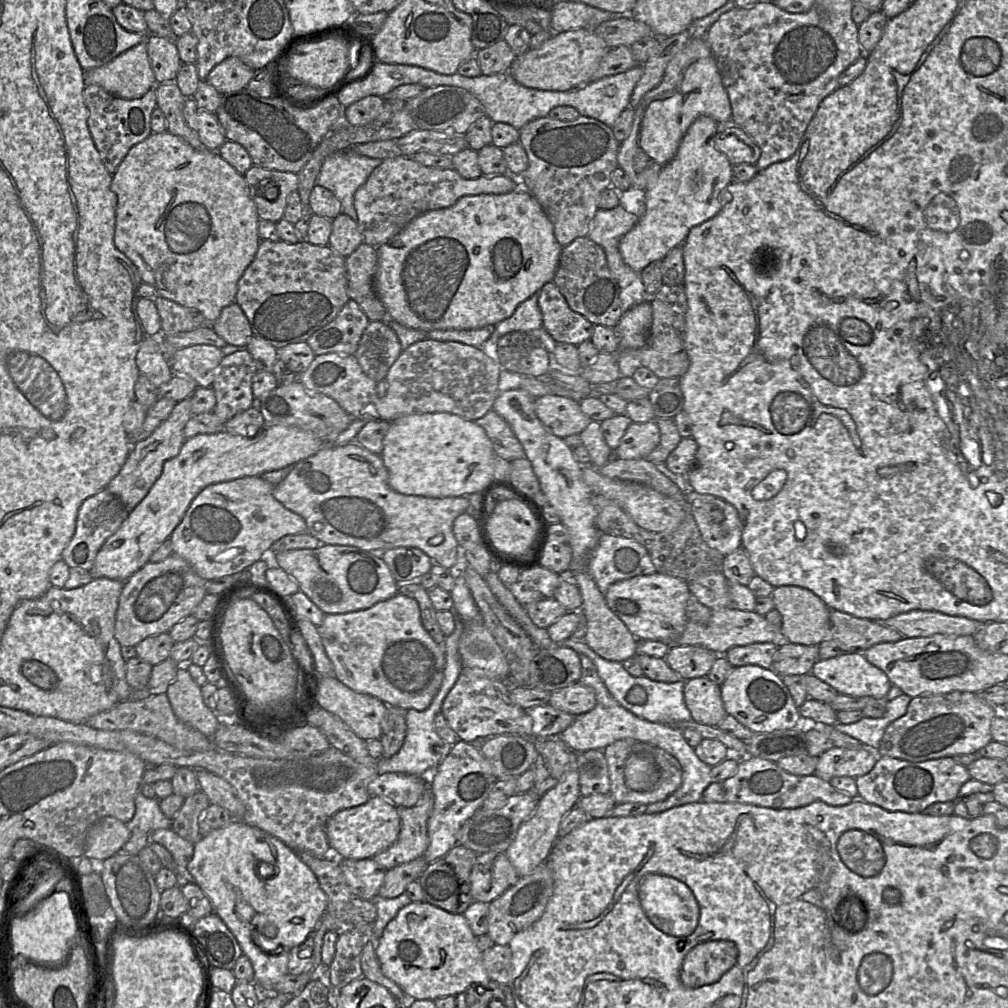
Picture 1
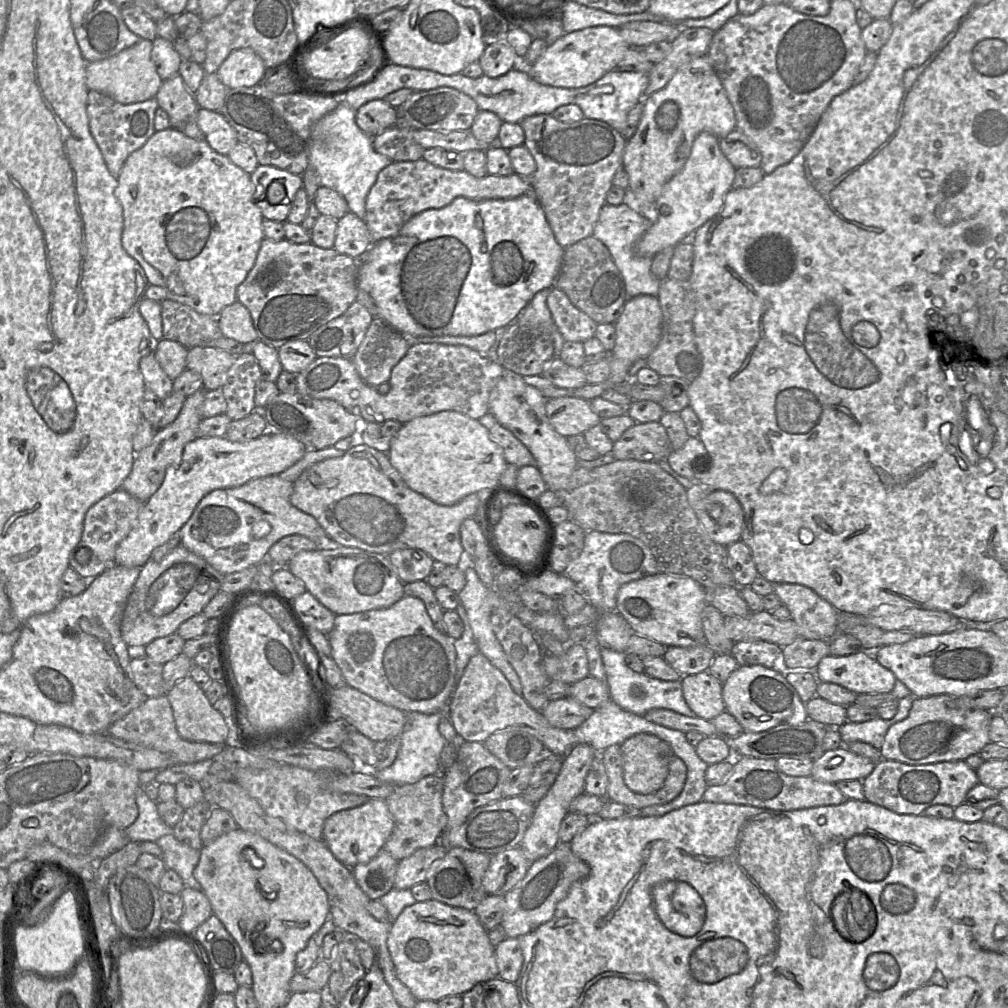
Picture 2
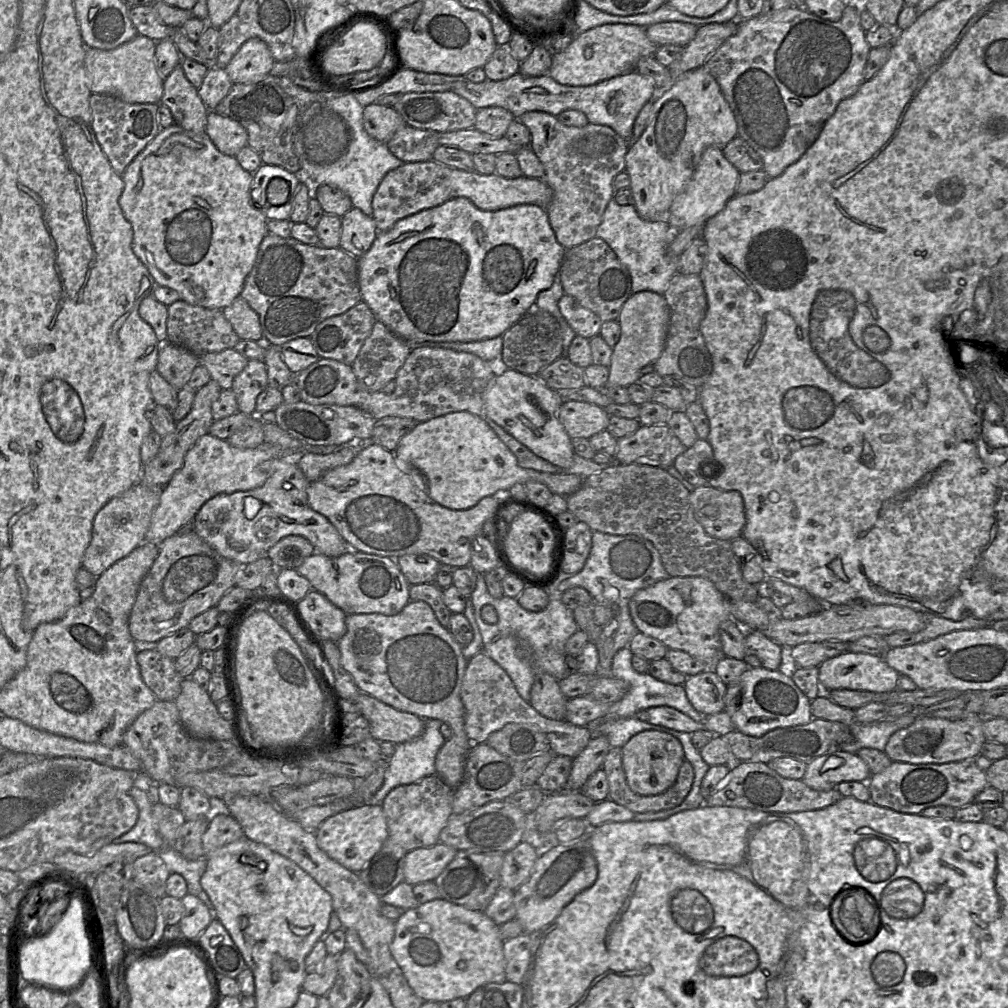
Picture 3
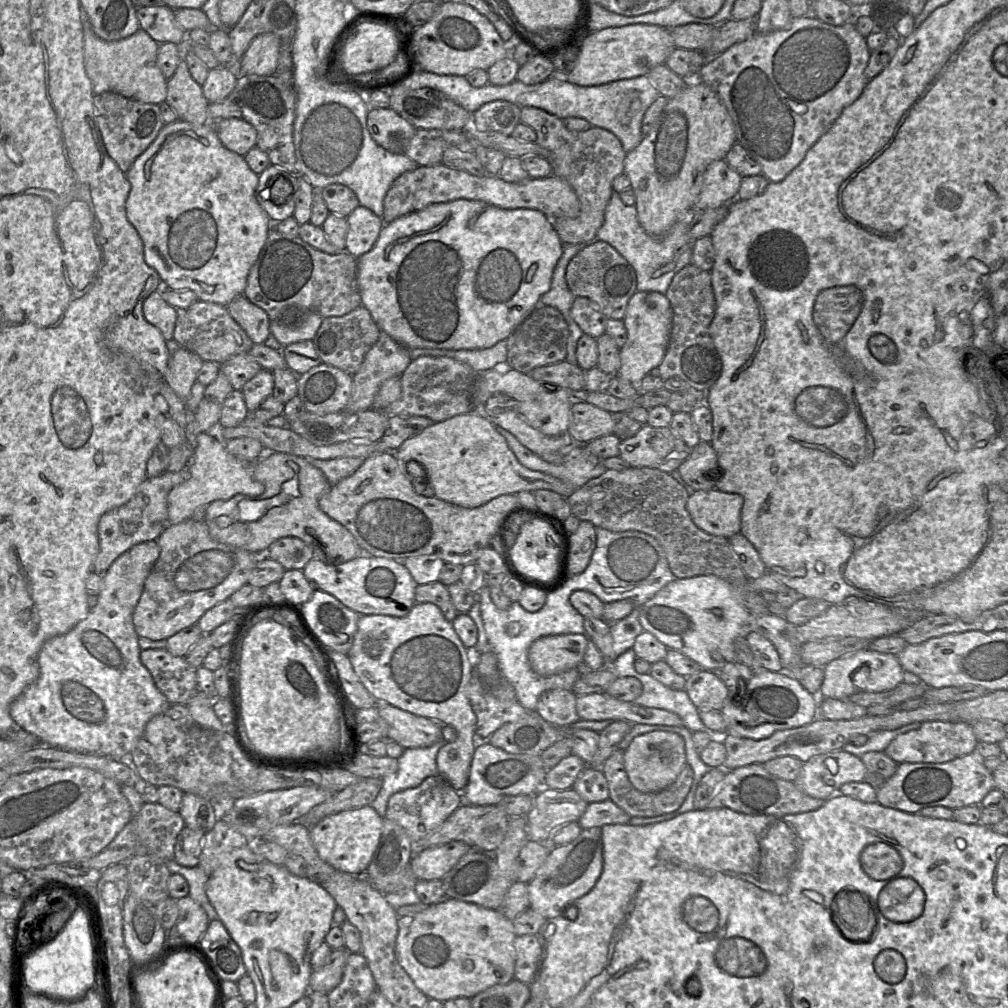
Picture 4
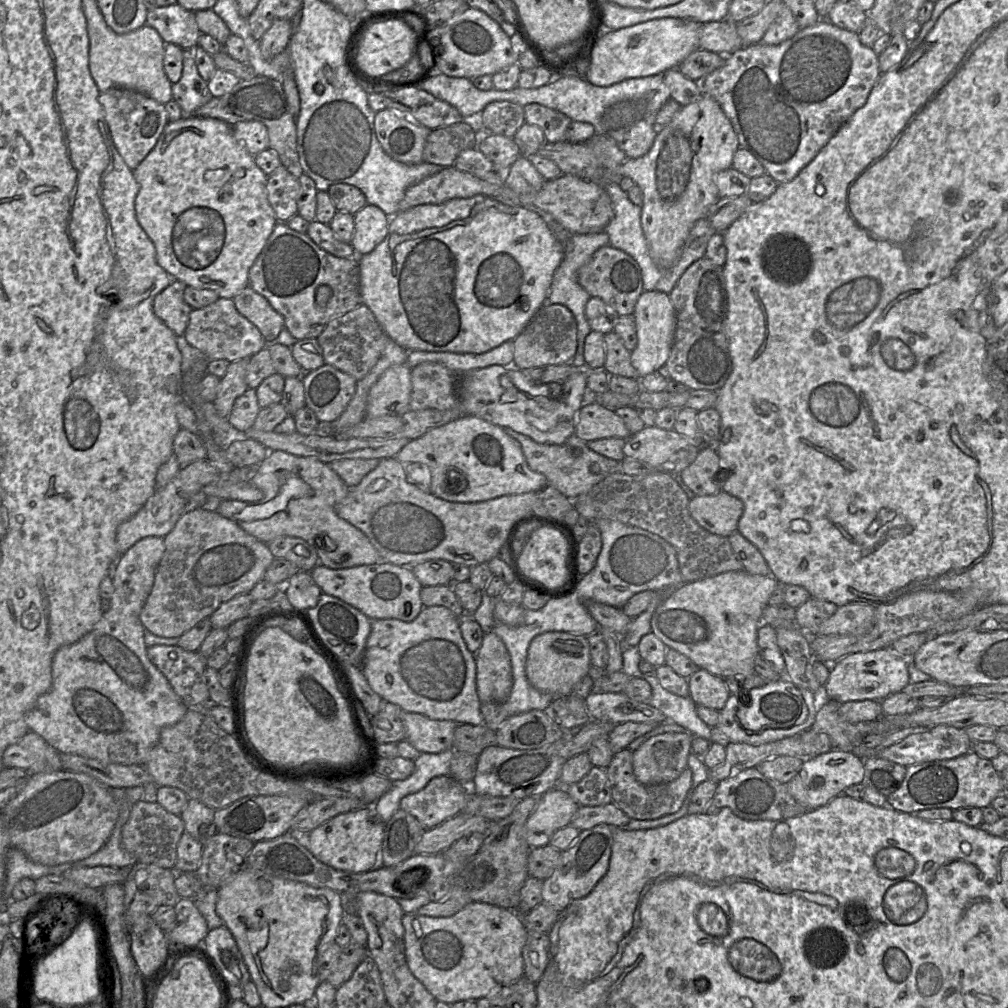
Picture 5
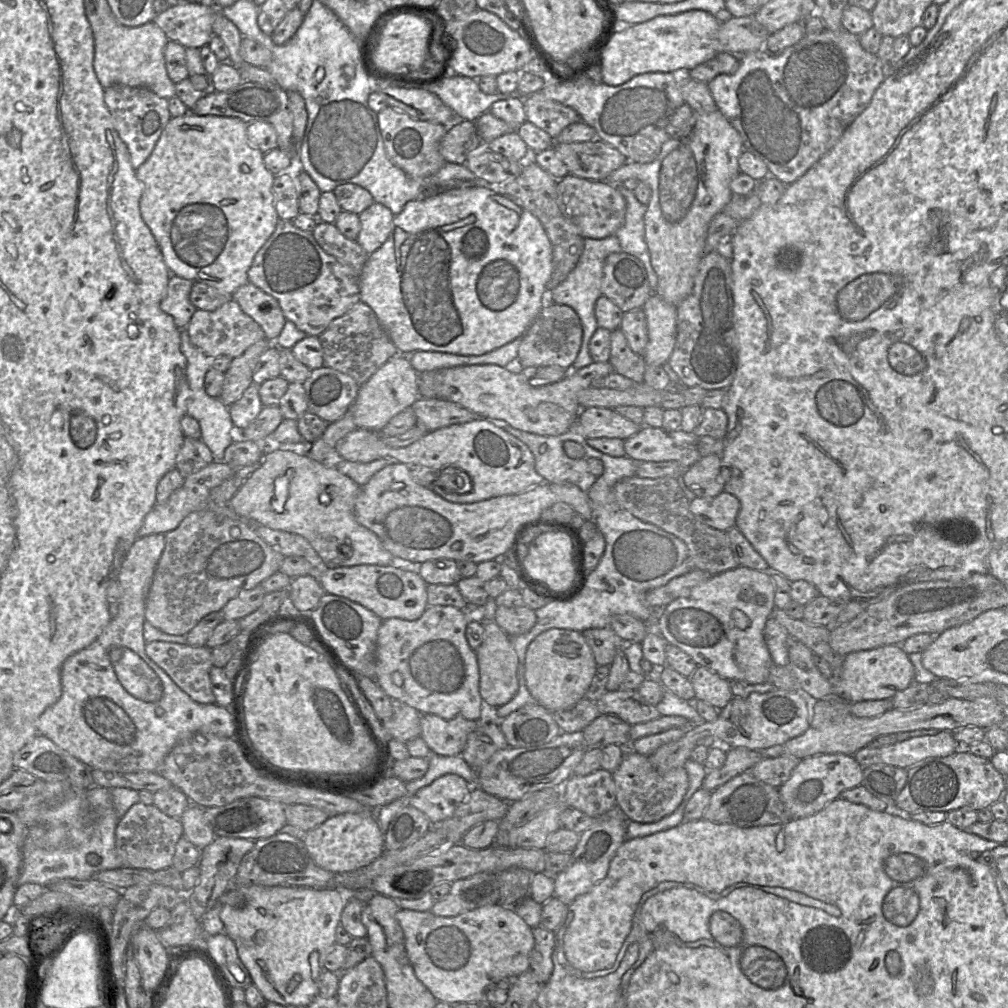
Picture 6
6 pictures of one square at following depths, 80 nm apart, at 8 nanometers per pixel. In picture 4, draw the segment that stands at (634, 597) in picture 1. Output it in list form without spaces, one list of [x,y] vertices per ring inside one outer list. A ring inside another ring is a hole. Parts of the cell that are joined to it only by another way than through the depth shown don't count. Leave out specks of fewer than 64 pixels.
[[[715,575],[677,578],[639,606],[639,621],[644,631],[653,634],[668,649],[678,650],[699,663],[703,669],[718,673],[726,664],[737,662],[734,643],[737,638],[746,637],[751,631],[751,614],[741,602],[741,590]]]

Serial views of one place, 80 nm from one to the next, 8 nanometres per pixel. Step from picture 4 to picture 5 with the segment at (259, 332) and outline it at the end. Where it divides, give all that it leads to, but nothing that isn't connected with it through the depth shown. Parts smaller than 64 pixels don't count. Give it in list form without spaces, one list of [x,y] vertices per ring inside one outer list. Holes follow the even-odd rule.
[[[249,285],[233,298],[237,311],[254,324],[265,341],[275,343],[284,328],[284,319],[262,295]]]

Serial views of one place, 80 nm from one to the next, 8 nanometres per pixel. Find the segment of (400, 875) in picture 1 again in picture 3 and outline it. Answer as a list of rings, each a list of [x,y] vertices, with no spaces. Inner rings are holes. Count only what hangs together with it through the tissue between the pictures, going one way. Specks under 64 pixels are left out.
[[[440,842],[407,853],[404,862],[404,882],[416,885],[434,881],[454,859],[456,850]]]

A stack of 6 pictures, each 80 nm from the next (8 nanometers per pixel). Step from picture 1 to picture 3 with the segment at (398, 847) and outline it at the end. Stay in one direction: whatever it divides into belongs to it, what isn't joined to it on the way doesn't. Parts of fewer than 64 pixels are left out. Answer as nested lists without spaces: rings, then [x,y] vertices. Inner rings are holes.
[[[437,774],[418,782],[397,786],[385,797],[382,807],[388,826],[388,837],[405,851],[434,846],[439,842],[441,830],[453,815],[454,789]]]

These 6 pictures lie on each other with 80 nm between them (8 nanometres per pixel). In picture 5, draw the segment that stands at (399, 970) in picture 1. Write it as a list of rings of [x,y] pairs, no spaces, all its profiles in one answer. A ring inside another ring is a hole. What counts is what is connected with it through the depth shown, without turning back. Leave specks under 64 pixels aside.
[[[483,902],[468,903],[450,917],[430,917],[407,913],[402,917],[404,928],[405,956],[414,977],[437,1000],[449,1005],[461,1000],[478,1000],[507,986],[524,975],[522,950],[527,939],[527,930],[522,915]]]

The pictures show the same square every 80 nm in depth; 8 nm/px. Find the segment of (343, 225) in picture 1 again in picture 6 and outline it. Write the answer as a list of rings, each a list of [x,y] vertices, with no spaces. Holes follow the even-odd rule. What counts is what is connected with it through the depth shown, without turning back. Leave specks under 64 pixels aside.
[[[376,202],[359,214],[360,232],[356,241],[368,255],[387,240],[393,229],[394,217],[389,208]]]

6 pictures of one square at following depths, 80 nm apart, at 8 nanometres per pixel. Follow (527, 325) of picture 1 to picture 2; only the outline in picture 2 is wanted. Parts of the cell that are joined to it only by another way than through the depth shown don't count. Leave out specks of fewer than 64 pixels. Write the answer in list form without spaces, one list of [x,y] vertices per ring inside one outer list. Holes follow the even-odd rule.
[[[551,288],[538,291],[533,299],[523,308],[511,324],[518,325],[542,325],[551,335],[554,344],[554,355],[558,357],[565,339],[558,331],[546,300]]]

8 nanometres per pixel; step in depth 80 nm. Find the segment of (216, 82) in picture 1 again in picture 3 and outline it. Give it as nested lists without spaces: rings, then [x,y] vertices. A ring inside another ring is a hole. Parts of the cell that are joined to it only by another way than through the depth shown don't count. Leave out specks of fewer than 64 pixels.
[[[259,38],[246,41],[224,68],[233,84],[263,80],[275,61],[267,44]]]

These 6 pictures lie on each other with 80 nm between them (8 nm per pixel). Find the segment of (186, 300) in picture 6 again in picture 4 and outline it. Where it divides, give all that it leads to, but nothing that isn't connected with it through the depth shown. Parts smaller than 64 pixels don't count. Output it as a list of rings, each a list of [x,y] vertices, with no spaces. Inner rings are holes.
[[[159,291],[153,292],[143,303],[144,318],[157,327],[169,345],[172,345],[173,333],[178,311],[168,304]]]

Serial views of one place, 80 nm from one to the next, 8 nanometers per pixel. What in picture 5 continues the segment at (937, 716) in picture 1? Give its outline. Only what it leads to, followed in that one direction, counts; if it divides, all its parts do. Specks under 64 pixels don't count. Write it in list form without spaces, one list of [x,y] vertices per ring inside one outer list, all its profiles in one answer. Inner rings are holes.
[[[937,725],[930,728],[927,732],[911,734],[900,742],[885,748],[877,754],[872,754],[871,756],[879,756],[908,767],[913,764],[956,758],[968,753],[972,745],[973,742],[964,729],[948,725]]]

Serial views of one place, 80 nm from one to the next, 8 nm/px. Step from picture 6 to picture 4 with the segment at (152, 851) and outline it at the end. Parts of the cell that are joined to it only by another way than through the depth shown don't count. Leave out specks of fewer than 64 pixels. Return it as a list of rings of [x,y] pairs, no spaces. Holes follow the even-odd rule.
[[[144,803],[136,822],[136,835],[146,852],[162,860],[175,860],[175,843],[185,827],[181,815],[160,803]]]

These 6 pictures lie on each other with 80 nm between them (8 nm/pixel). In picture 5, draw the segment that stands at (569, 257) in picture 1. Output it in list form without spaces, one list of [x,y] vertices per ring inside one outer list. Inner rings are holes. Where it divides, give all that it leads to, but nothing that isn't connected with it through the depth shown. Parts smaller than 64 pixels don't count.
[[[609,245],[594,252],[578,270],[577,280],[591,297],[600,298],[618,316],[632,315],[638,298],[644,292],[639,264],[629,254]]]

